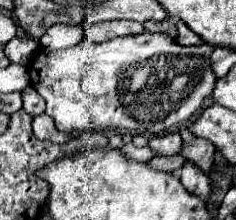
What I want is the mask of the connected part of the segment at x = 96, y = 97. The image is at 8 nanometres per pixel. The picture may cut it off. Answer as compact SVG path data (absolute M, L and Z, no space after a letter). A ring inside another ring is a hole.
M164 33L128 35L106 43L82 39L68 49L40 49L28 71L34 89L46 101L46 113L62 133L128 129L162 135L192 119L212 93L216 79L210 71L212 51L210 43L184 47ZM108 83L118 83L118 101L110 101Z

